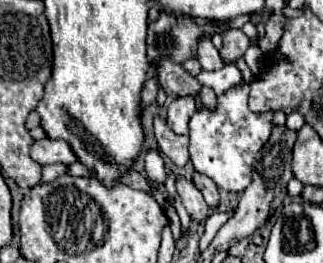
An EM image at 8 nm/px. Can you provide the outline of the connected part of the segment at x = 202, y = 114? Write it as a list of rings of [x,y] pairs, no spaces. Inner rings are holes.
[[[242,83],[238,87],[232,87],[222,97],[218,97],[218,109],[210,113],[208,109],[196,111],[196,115],[190,119],[190,161],[194,169],[206,177],[210,177],[220,189],[242,193],[244,187],[252,181],[252,163],[256,153],[264,147],[264,143],[270,139],[272,115],[256,115],[248,109],[248,83]]]

